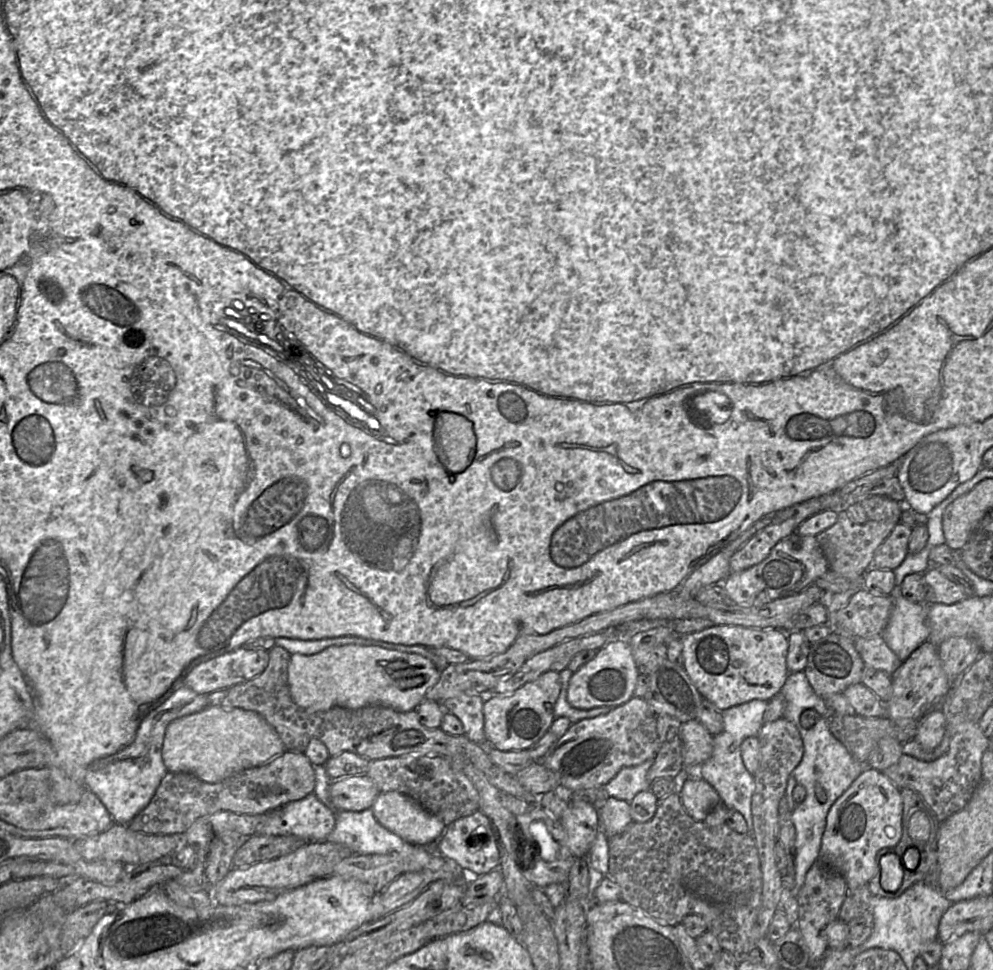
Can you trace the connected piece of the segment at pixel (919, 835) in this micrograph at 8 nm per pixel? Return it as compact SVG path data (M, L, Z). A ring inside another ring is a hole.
M908 788L900 789L900 792L903 802L901 839L896 846L881 849L876 855L876 861L879 863L880 859L887 853L895 853L901 859L901 864L904 869L904 877L897 891L887 892L881 887L878 865L878 872L868 882L868 888L873 896L896 898L918 882L923 882L932 887L938 888L939 865L937 857L937 837L940 822L937 820L933 812L924 801L923 797L918 792ZM909 847L916 847L920 852L919 864L914 870L906 869L905 864L902 861L903 854Z

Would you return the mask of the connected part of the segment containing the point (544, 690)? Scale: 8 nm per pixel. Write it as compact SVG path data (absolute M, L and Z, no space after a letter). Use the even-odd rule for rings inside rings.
M546 671L511 694L481 693L486 742L500 751L529 749L549 729L554 721L554 705L561 690L559 672Z

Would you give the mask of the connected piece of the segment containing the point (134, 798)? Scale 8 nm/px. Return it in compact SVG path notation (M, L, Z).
M181 684L164 702L141 721L135 740L119 752L98 759L87 768L84 782L103 803L115 823L127 825L151 801L161 780L167 774L162 747L167 726L178 718L196 713L208 706L208 694L199 694Z

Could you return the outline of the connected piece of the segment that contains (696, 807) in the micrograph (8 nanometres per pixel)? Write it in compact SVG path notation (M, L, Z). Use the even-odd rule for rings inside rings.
M690 777L685 781L680 797L686 812L701 822L721 802L715 788L706 780L697 777Z

